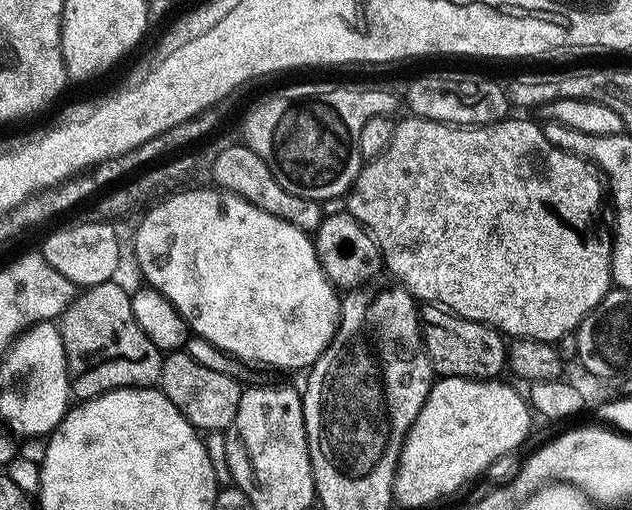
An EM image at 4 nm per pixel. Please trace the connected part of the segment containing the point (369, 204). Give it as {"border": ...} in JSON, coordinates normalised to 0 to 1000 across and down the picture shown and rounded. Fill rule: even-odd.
{"border":[[[650,225],[649,235],[630,235],[611,292],[598,306],[581,312],[566,335],[565,349],[544,392],[546,414],[563,425],[579,445],[585,465],[604,494],[609,531],[625,541],[628,555],[641,565],[657,590],[680,600],[698,600],[742,627],[774,635],[777,643],[807,663],[862,667],[878,671],[889,657],[907,653],[915,633],[959,582],[968,565],[965,529],[967,473],[940,449],[940,422],[956,392],[956,361],[948,339],[922,308],[908,306],[867,278],[859,245],[839,235],[783,235],[780,243],[720,247],[698,243],[693,235],[669,235]]]}

